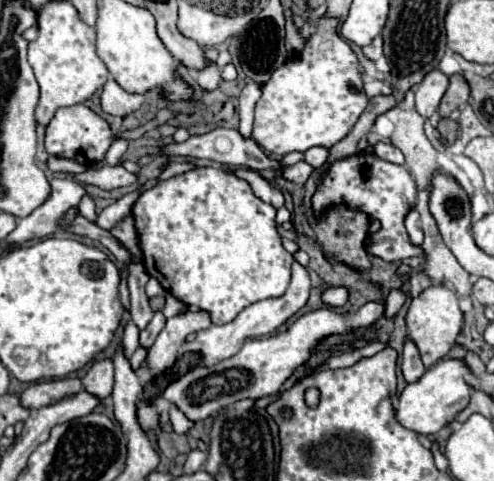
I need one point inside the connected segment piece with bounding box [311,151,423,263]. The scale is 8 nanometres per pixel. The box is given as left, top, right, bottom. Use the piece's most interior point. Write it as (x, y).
(362, 182)

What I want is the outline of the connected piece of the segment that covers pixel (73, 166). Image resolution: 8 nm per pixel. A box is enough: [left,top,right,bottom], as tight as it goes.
[47,156,85,175]

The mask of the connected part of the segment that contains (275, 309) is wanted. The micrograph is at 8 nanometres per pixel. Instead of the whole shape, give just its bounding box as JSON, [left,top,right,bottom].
[184,263,309,367]

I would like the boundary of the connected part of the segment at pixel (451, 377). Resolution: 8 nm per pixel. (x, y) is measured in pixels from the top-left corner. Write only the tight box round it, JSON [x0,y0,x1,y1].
[395,359,471,437]

